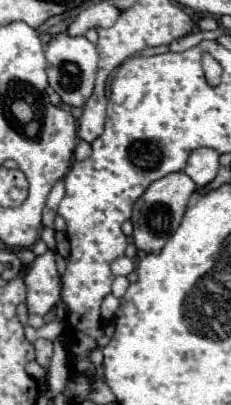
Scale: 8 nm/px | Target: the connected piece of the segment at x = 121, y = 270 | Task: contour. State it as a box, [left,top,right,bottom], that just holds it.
[111,257,133,275]

